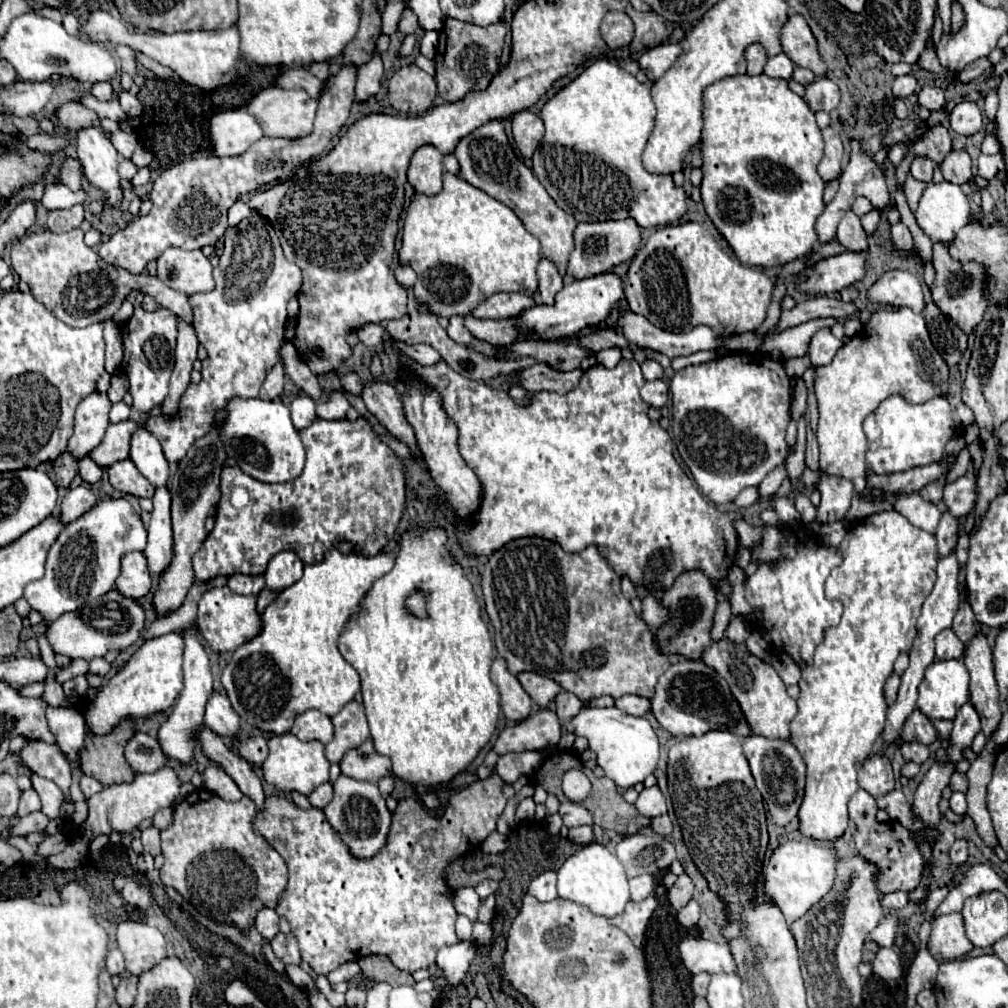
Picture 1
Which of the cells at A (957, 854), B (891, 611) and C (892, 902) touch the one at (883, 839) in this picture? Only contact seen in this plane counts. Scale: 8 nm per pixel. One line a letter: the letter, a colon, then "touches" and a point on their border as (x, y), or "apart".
A: apart
B: touches (847, 805)
C: touches (894, 891)

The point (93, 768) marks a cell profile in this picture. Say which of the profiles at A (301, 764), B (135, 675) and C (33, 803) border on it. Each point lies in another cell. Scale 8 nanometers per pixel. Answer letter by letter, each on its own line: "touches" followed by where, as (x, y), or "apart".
A: apart
B: touches (106, 732)
C: apart

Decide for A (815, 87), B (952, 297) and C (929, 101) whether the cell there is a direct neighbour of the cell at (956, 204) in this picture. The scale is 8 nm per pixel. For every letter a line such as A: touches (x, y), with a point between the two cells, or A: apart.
A: apart
B: touches (939, 241)
C: apart

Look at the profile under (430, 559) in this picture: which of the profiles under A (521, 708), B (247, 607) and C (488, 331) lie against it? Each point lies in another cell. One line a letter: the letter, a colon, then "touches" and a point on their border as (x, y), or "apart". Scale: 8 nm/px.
A: touches (495, 685)
B: apart
C: apart

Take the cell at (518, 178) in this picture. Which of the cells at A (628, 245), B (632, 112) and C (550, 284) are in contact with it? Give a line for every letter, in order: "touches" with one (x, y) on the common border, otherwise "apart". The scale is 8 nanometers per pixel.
A: touches (573, 247)
B: touches (553, 198)
C: touches (554, 263)

